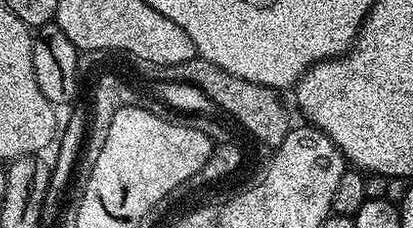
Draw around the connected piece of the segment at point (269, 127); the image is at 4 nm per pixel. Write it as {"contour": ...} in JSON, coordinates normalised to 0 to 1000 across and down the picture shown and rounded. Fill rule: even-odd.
{"contour":[[[482,250],[441,268],[441,285],[402,285],[392,298],[392,329],[400,351],[458,364],[489,390],[489,408],[508,425],[516,474],[533,482],[535,469],[557,518],[574,522],[625,623],[642,627],[649,654],[678,645],[697,596],[697,487],[685,443],[668,421],[676,412],[656,382],[615,373],[615,355],[586,355],[586,338],[567,338],[567,320],[547,320],[547,303],[528,303],[528,285]]]}

